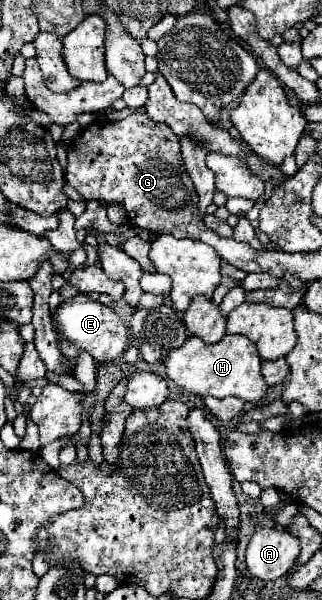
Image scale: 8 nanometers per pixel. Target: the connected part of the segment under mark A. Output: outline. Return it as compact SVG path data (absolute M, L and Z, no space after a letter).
M260 529L252 535L246 549L248 571L264 581L274 581L292 571L300 553L296 537L288 531Z

